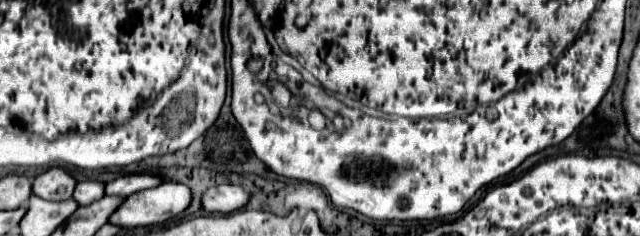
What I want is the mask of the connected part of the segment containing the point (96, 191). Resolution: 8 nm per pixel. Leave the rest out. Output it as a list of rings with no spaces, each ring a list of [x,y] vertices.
[[[79,182],[75,186],[75,192],[73,192],[73,200],[79,204],[79,206],[87,206],[95,200],[103,198],[103,184],[101,182]]]

